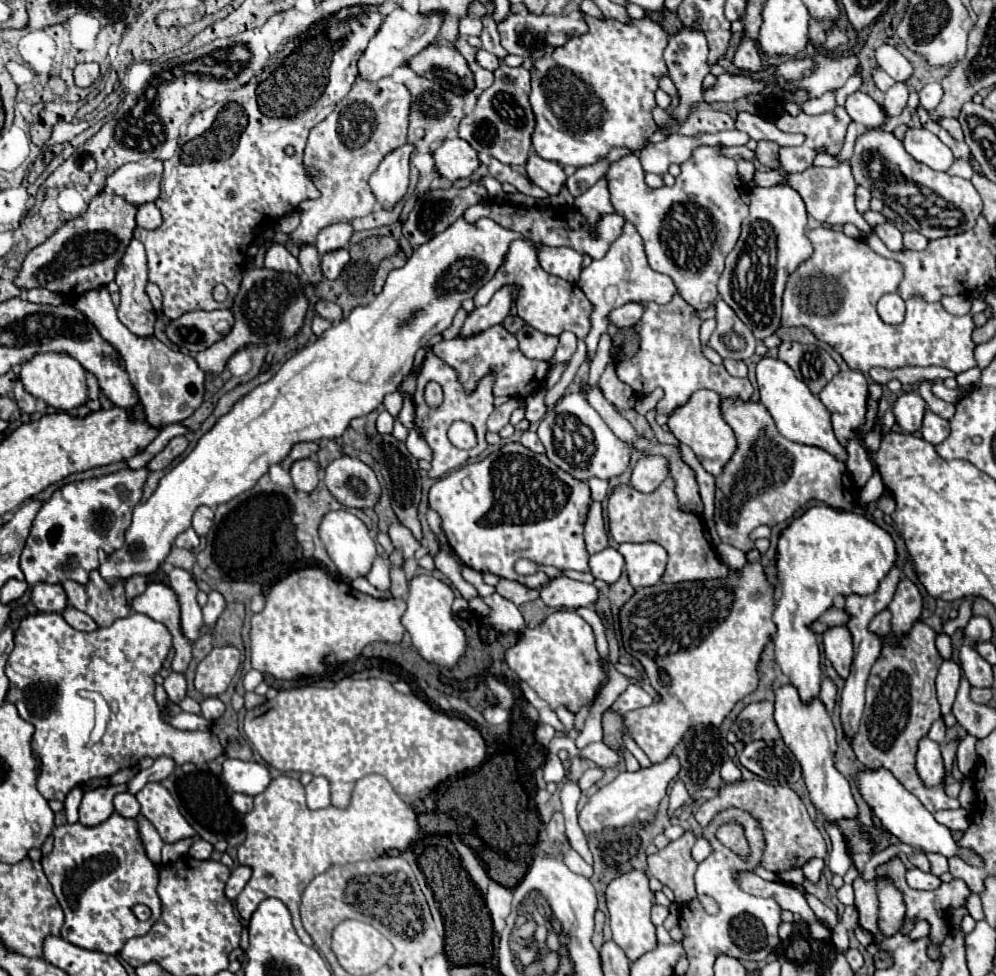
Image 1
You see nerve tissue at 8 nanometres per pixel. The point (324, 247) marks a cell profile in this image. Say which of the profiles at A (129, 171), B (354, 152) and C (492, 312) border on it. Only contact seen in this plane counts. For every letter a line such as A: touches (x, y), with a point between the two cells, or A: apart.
A: apart
B: touches (329, 225)
C: apart

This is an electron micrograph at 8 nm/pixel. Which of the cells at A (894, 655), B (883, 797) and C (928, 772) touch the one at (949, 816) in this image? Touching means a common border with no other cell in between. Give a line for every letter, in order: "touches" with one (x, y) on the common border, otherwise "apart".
A: touches (946, 808)
B: touches (941, 823)
C: apart

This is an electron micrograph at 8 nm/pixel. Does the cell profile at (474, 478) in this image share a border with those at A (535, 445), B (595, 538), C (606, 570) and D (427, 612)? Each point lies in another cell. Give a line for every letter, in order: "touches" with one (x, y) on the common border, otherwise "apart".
A: touches (530, 449)
B: touches (583, 529)
C: touches (588, 563)
D: apart

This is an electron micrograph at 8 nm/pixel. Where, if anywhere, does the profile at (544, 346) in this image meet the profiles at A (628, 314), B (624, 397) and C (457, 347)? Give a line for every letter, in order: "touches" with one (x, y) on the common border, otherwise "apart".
A: apart
B: apart
C: touches (525, 355)

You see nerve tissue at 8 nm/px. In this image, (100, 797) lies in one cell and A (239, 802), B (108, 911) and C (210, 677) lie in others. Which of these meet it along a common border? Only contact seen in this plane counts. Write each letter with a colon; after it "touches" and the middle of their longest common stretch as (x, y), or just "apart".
A: apart
B: touches (94, 825)
C: apart

